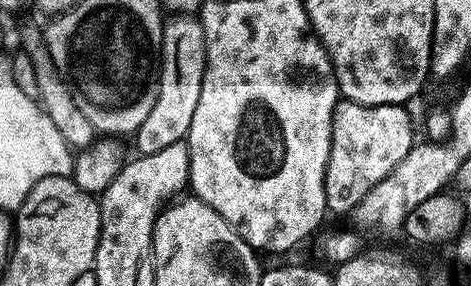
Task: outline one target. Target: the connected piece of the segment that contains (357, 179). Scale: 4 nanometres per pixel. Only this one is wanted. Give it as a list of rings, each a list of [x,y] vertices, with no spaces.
[[[339,98],[332,117],[332,141],[326,166],[326,210],[338,215],[357,212],[359,205],[408,157],[416,142],[414,123],[405,106],[360,105]]]

